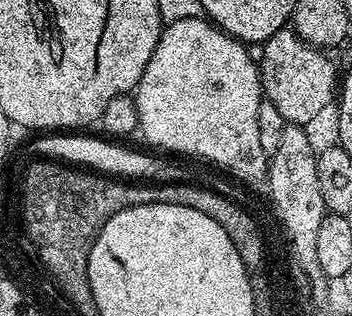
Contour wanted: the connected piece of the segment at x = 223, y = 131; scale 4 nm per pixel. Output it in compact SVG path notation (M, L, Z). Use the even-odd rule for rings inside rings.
M190 17L189 19L168 22L159 34L157 47L154 48L153 55L150 56L149 63L146 64L145 71L136 86L141 89L141 93L139 93L139 109L141 109L143 127L149 139L159 143L159 145L163 145L163 147L173 147L173 149L183 149L183 151L193 151L193 153L203 153L207 157L213 157L219 163L225 163L225 165L229 165L229 168L233 167L233 177L236 180L262 182L266 178L267 162L269 160L268 154L263 152L261 148L259 111L263 102L262 85L259 79L258 64L253 57L251 59L246 49L248 48L242 42L224 33L222 29L206 18Z

